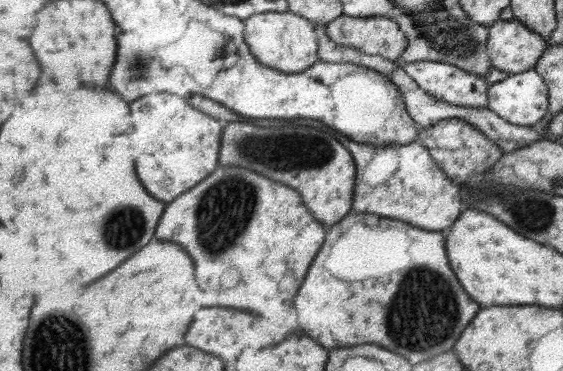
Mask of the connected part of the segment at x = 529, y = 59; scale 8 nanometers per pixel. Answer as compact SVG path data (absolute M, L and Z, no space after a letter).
M515 18L509 20L497 19L487 26L487 53L492 68L502 72L515 74L533 69L541 54L546 50L546 41L537 33L527 29Z

